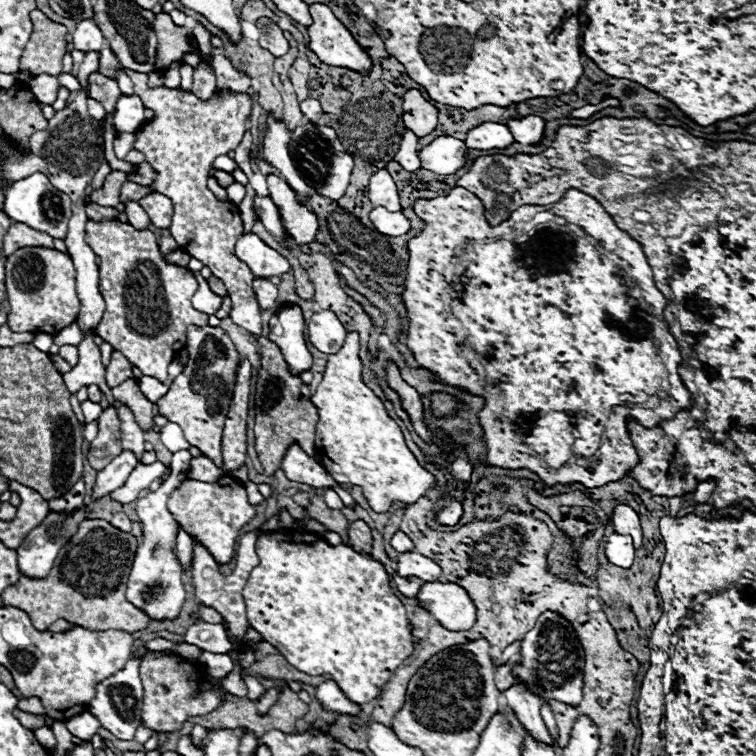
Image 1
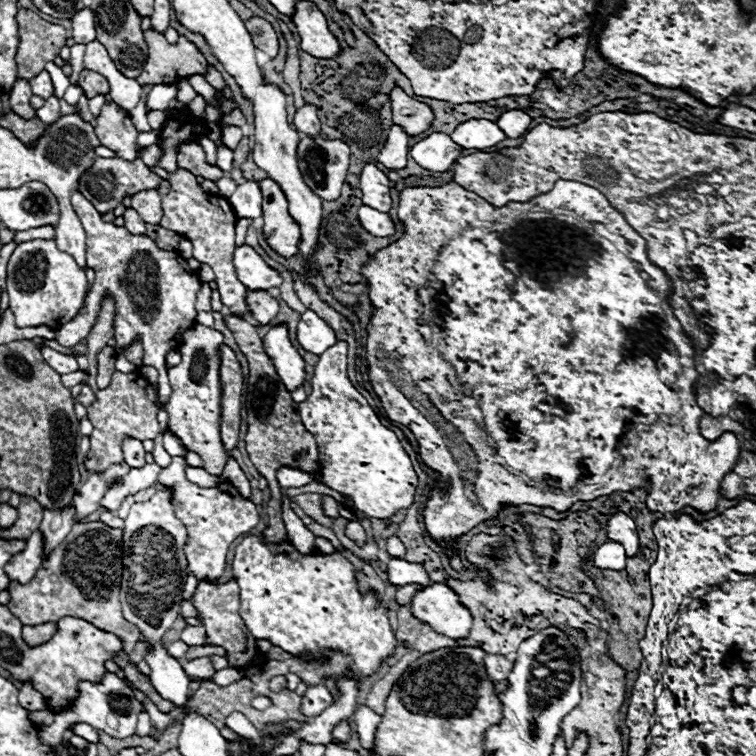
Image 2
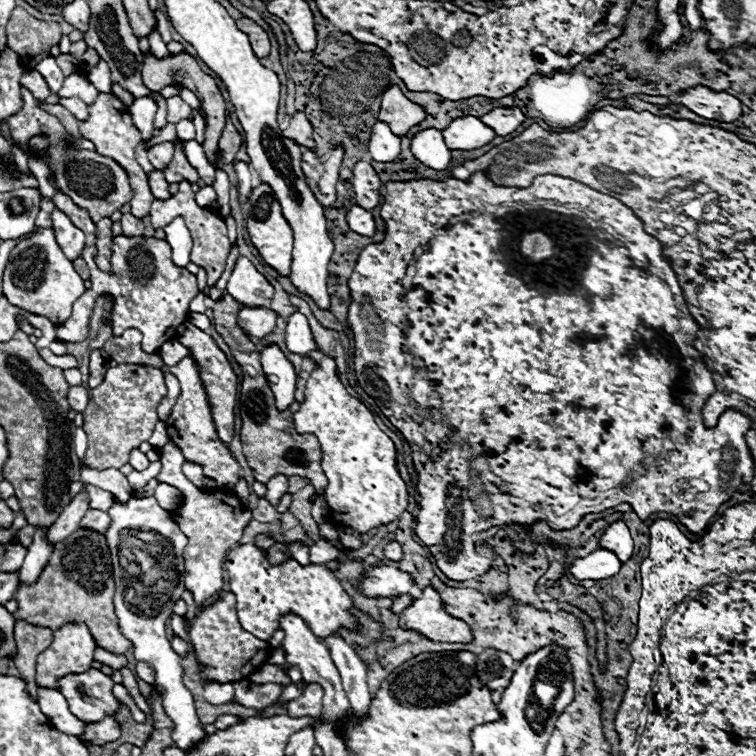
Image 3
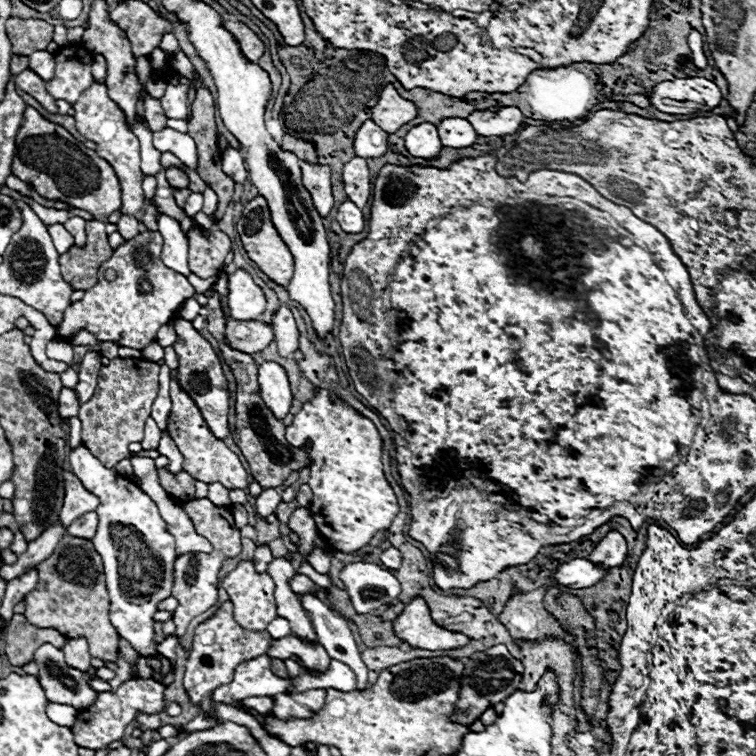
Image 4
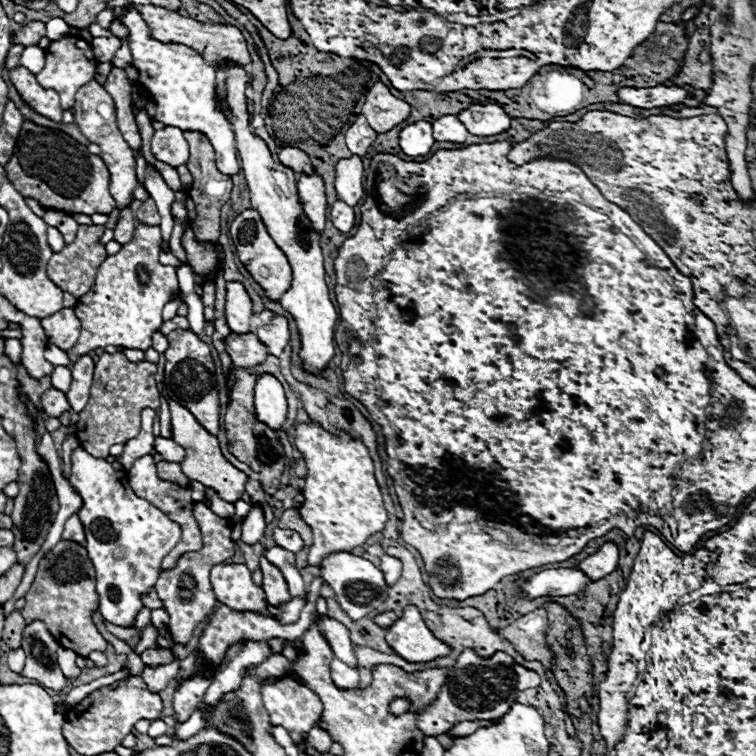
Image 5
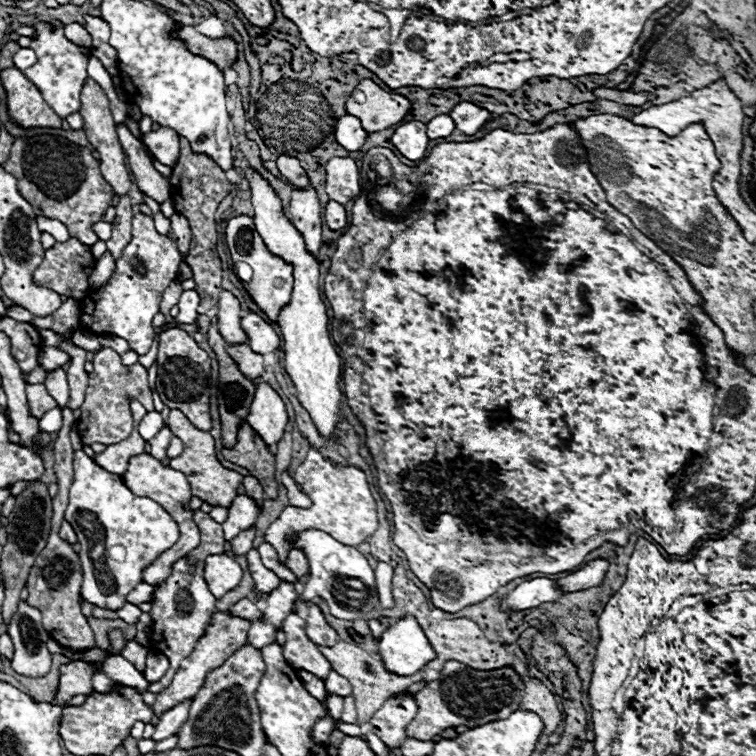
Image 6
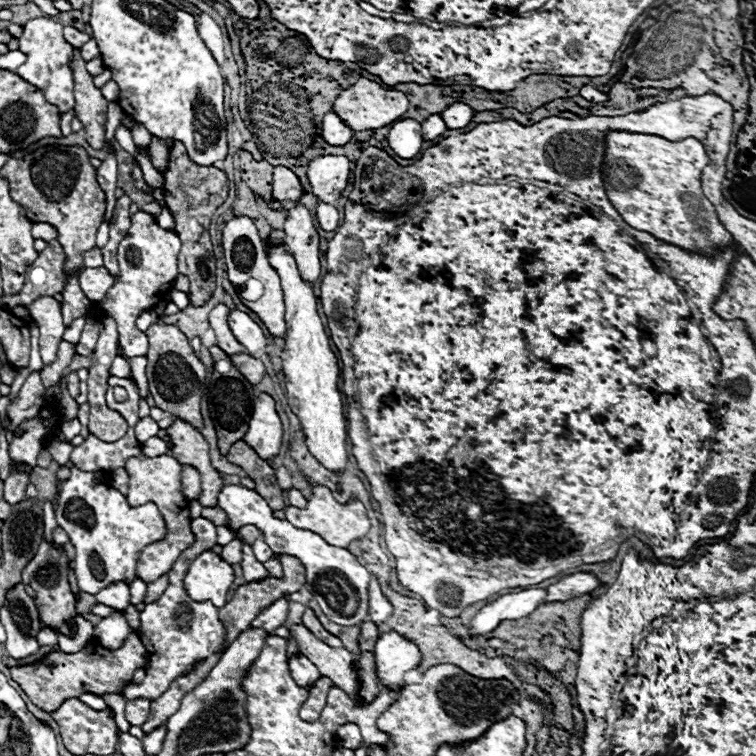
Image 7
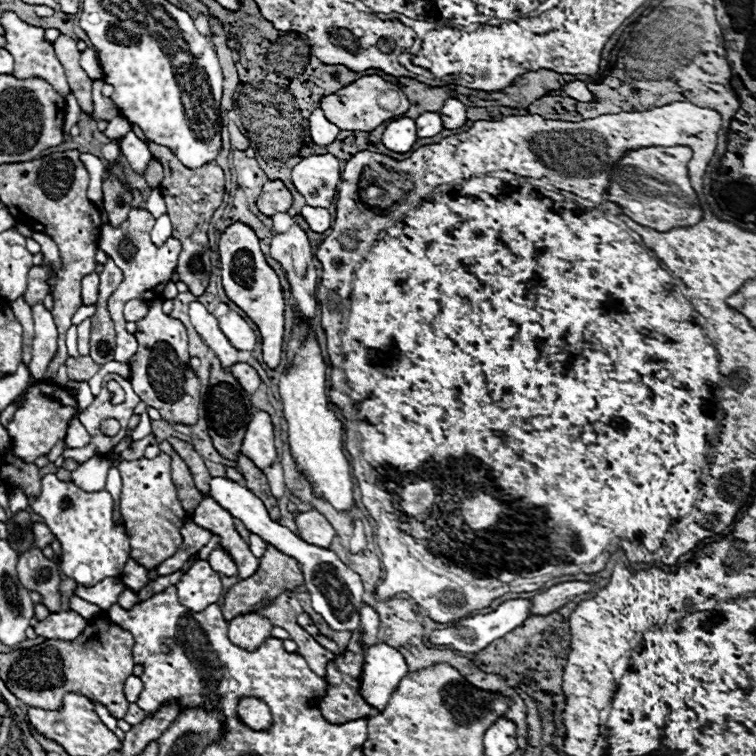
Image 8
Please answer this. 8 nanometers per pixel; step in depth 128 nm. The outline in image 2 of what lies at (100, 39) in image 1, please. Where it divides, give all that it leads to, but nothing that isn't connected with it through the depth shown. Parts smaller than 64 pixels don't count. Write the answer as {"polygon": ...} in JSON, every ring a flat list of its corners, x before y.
{"polygon":[[84,8,84,10,76,12,76,16,72,18,72,38,76,44,88,44,88,42,96,40,92,10]]}

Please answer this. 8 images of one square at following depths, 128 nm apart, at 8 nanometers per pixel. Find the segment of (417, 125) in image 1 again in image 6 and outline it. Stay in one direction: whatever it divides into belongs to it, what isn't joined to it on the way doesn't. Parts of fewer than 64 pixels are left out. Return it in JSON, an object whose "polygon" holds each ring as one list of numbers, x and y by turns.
{"polygon":[[362,80,350,100,346,112,362,120,366,132,380,132,398,124,410,110,410,102,400,94,388,94,372,80]]}

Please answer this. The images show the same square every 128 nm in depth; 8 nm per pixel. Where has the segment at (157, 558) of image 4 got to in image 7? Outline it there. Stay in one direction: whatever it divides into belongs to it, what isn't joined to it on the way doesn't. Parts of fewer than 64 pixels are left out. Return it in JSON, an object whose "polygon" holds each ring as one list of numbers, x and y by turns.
{"polygon":[[72,466,72,476,62,484,56,522,66,530,70,542,76,546,74,576,80,590,86,594,98,594,112,582,132,584,142,548,166,536,166,522,152,502,130,506,126,496,112,484,96,484,94,472,84,472,78,466]]}

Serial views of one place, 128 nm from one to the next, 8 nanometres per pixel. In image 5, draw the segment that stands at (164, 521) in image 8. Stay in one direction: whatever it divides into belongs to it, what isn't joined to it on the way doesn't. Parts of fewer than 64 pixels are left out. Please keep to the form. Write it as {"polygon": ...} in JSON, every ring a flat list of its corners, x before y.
{"polygon":[[150,454,138,458,132,468,128,470,128,478,130,478,130,488,134,490,134,494,138,494,140,498,146,498,150,504,158,506,158,510,162,510,170,520,178,522,180,524,180,530,182,530,182,536,178,540,178,546,174,546,174,550,170,554,166,554,164,562,162,562,162,570,168,570,172,566,176,566,178,558,186,552,194,552,194,550,200,550,202,548,202,538,200,538,200,528,196,524,196,518,192,516,192,506,194,506,194,500,190,498,190,490,182,490,180,486,176,484,170,484,170,482,164,482,158,478,156,474,156,462]]}

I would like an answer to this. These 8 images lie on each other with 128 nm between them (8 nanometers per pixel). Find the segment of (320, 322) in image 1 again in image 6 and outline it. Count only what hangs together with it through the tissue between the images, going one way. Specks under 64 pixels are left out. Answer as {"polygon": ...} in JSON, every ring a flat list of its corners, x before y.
{"polygon":[[242,312,242,328,246,330,248,342,254,352,270,354,280,348,280,336,264,318,254,312]]}

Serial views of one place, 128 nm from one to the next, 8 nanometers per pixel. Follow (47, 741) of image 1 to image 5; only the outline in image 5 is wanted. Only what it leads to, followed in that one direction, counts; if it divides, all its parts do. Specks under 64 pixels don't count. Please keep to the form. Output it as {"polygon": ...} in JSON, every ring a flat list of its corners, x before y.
{"polygon":[[44,622,28,624,22,640,22,650,26,652,26,666,22,670,22,676,32,678,52,690,64,690,68,682,56,662,58,646,60,644,46,630]]}

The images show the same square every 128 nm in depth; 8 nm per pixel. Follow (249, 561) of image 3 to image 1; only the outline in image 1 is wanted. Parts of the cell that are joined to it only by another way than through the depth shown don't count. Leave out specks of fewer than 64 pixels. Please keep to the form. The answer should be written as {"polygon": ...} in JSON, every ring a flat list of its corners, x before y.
{"polygon":[[300,528,260,532,256,554,260,564,252,570,242,590,250,626,278,648,294,668,310,676,330,674,350,700,366,704,378,698,392,672,414,652,412,624,406,606,392,594,386,566,354,552,350,546,330,546,324,538]]}

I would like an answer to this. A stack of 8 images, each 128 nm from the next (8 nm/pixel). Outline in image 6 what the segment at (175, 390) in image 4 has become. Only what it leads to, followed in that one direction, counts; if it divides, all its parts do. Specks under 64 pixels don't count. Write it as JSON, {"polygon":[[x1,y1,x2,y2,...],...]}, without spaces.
{"polygon":[[170,410,170,418,168,418,168,426,172,430,174,436,178,436,184,444,184,452,178,458,170,460,170,466,174,466,174,470,182,470,182,474,186,474,190,486,192,486,192,494,202,498,204,502,208,502,210,506,224,506,228,508,230,502,236,498,238,494,238,486,242,484,242,474,224,468,218,458,216,458,216,448,214,448,214,438,210,436,210,432,202,432,198,430,180,410]]}

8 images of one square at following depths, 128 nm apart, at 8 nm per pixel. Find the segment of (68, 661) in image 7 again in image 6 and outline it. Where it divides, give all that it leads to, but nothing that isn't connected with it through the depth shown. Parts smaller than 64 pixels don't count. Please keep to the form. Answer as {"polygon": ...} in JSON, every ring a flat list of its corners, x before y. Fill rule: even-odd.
{"polygon":[[132,640,132,642,128,642,126,646,124,646,124,650,120,652,128,662,132,662,138,670,144,670,144,660,146,660,146,656,148,656,148,648,144,648,144,646,140,646,140,644,136,644,136,640],[74,660,60,668,60,690,58,704,64,704,74,694,90,694,92,692,92,668,86,662]]}

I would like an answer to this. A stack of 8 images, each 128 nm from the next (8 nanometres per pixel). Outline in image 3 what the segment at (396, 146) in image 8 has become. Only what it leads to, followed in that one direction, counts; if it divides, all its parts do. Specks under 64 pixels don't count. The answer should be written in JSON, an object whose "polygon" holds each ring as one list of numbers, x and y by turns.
{"polygon":[[428,128,428,130,418,132,412,138,410,146,412,146,414,158,432,170,446,170,452,160,450,148,446,146,442,132,436,128]]}

